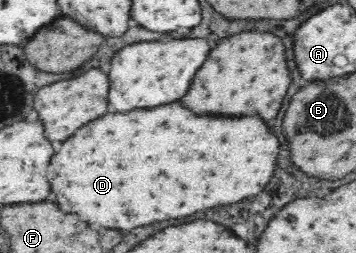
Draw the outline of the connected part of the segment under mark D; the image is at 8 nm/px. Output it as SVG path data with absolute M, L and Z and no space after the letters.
M173 102L173 104L159 106L159 108L137 110L137 112L129 112L129 114L107 114L99 120L93 120L91 124L81 126L71 138L65 140L65 144L59 144L57 148L59 148L59 152L53 160L53 168L49 168L49 178L51 178L53 192L57 192L59 210L65 212L65 214L77 214L93 230L101 230L101 228L133 230L137 226L147 226L147 224L153 224L153 222L183 218L183 216L195 214L199 210L209 210L217 204L229 204L229 202L237 202L237 200L243 200L247 196L259 194L263 190L263 186L269 182L271 174L273 174L279 142L267 130L267 126L261 120L257 120L255 116L253 118L231 120L231 122L219 122L219 120L209 120L209 116L193 116L193 112L189 112L187 108L181 108L179 102Z

